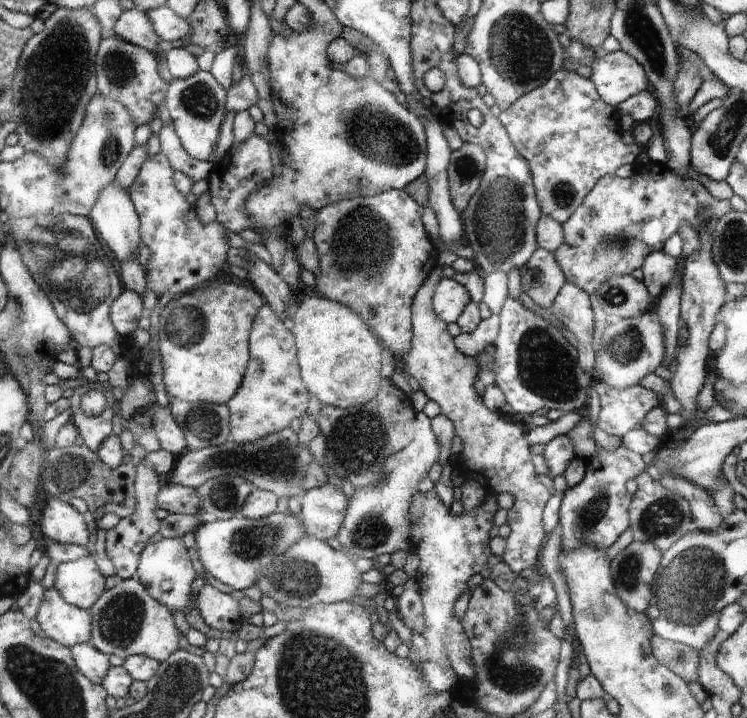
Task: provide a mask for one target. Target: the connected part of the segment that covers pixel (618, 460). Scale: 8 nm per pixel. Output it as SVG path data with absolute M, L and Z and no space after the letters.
M621 443L613 448L598 447L598 454L586 465L584 478L574 488L566 489L559 508L562 525L561 550L566 552L578 544L590 544L607 550L620 534L630 526L630 507L633 496L626 491L628 478L635 478L646 468L640 454L624 448Z

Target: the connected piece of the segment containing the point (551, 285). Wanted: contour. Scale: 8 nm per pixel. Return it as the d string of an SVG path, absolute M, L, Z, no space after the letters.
M542 247L537 248L533 258L519 273L522 290L542 308L551 308L554 299L566 283L553 252Z

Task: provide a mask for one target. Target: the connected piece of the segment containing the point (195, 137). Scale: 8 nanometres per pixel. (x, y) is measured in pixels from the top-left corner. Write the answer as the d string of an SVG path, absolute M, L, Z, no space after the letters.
M196 70L188 78L174 78L170 82L168 95L165 98L172 124L176 134L178 134L184 150L200 161L208 161L208 156L212 154L220 124L224 120L224 112L228 103L226 102L226 90L218 84L213 73L210 71Z

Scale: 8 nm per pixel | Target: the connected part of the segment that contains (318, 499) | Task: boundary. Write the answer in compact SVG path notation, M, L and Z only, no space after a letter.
M330 482L307 490L302 496L299 512L306 534L324 540L336 536L348 508L348 500L342 490Z

